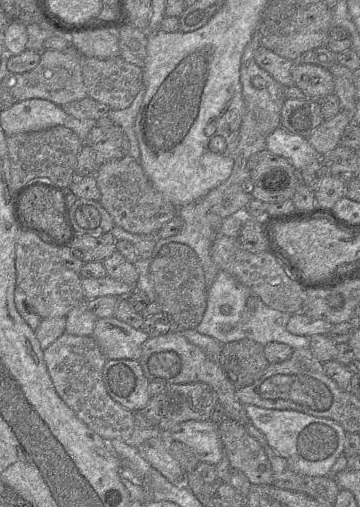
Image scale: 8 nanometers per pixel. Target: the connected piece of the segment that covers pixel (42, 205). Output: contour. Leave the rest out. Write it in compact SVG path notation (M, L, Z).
M34 185L21 196L19 211L30 230L43 232L59 242L70 238L69 229L55 205L55 193L44 185Z

